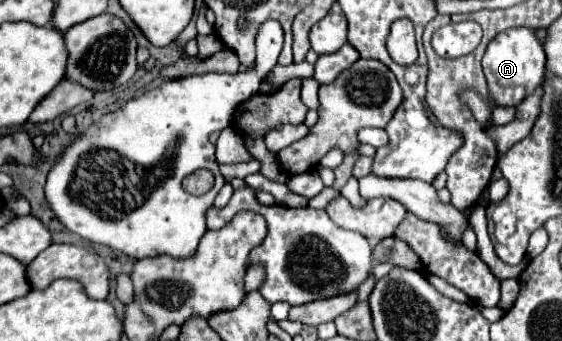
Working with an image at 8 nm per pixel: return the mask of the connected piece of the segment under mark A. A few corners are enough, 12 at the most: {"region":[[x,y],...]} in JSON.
{"region":[[531,28],[497,34],[483,56],[491,98],[519,104],[545,78]]}

